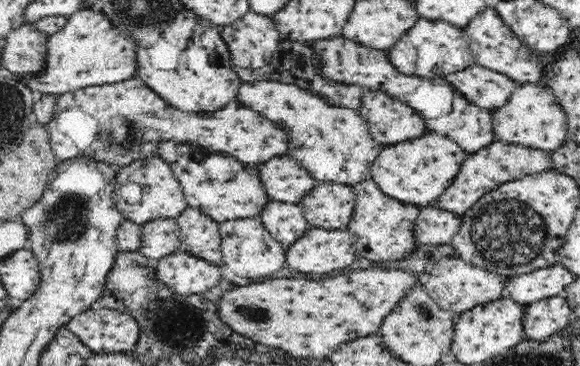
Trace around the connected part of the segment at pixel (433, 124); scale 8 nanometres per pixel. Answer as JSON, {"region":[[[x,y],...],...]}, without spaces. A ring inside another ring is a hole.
{"region":[[[455,87],[453,93],[455,93],[453,111],[441,111],[435,119],[423,117],[426,128],[438,135],[449,137],[468,153],[489,146],[495,139],[491,133],[489,111],[471,105],[471,102]]]}

